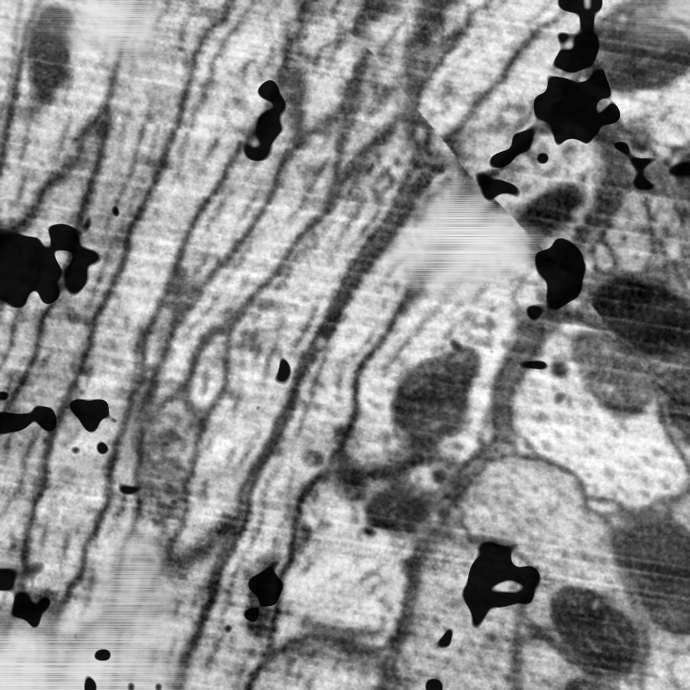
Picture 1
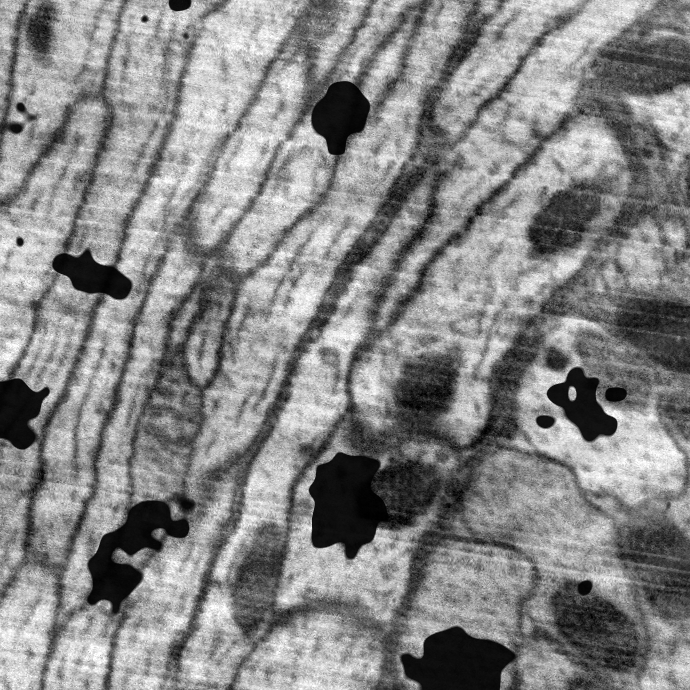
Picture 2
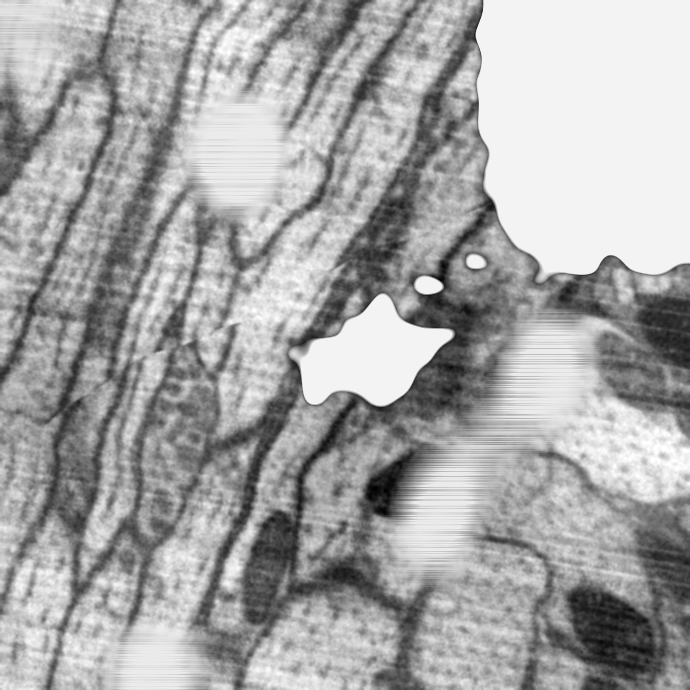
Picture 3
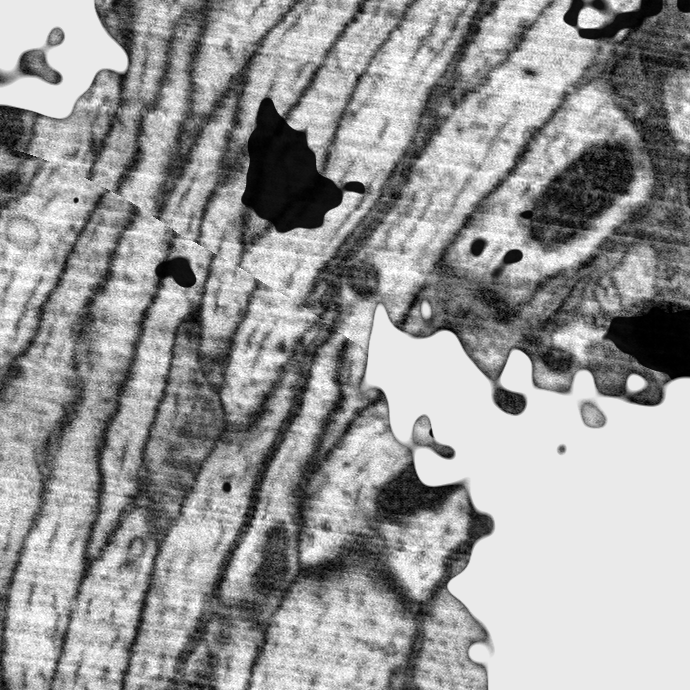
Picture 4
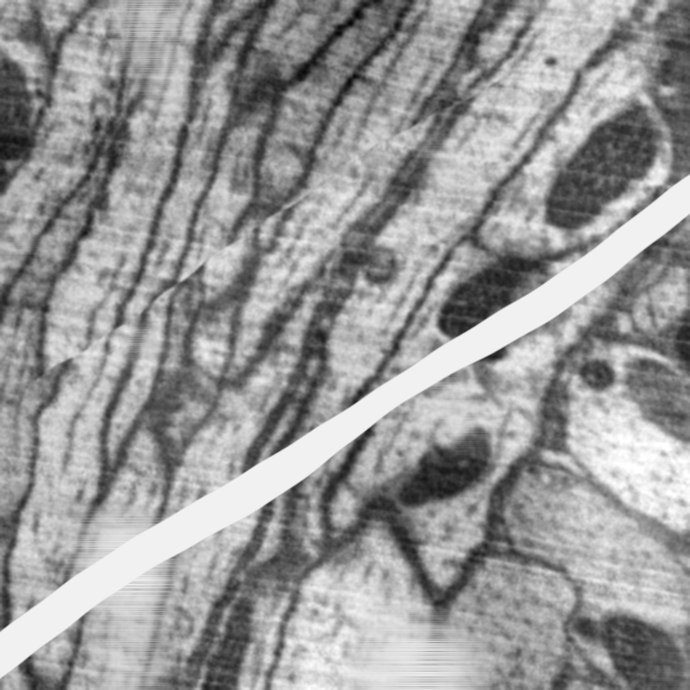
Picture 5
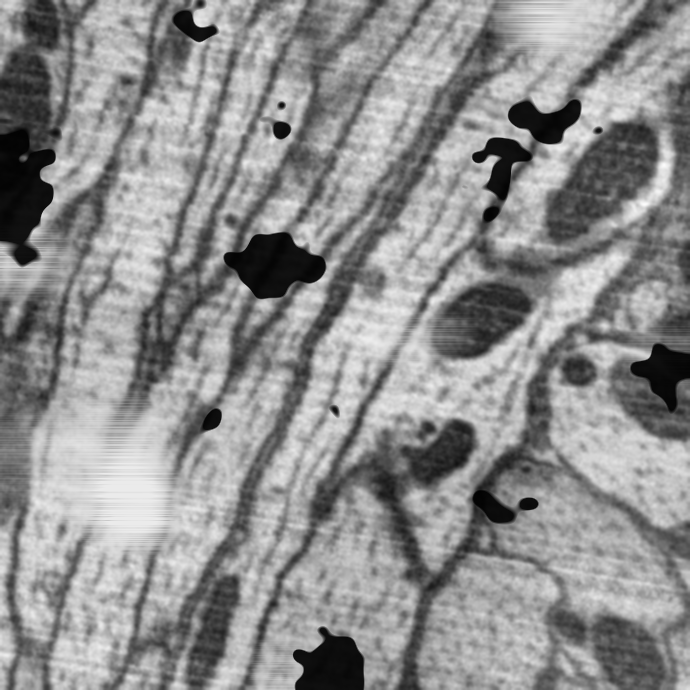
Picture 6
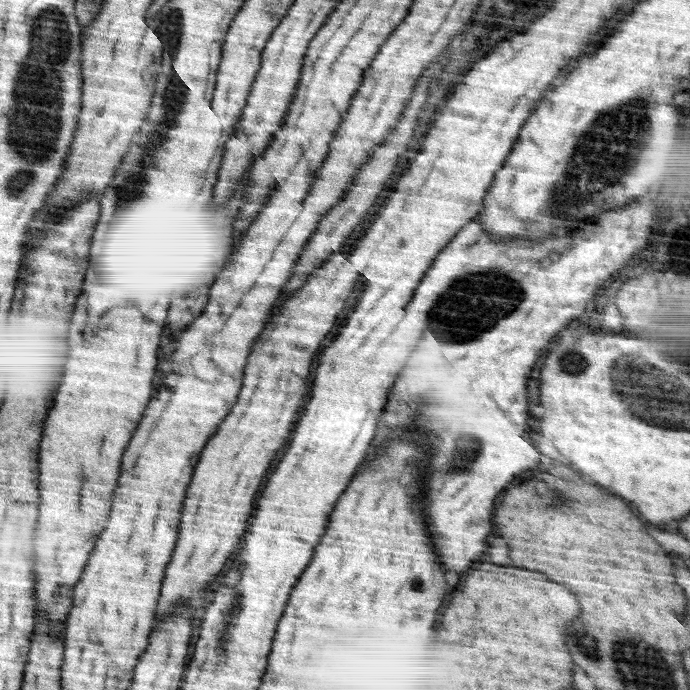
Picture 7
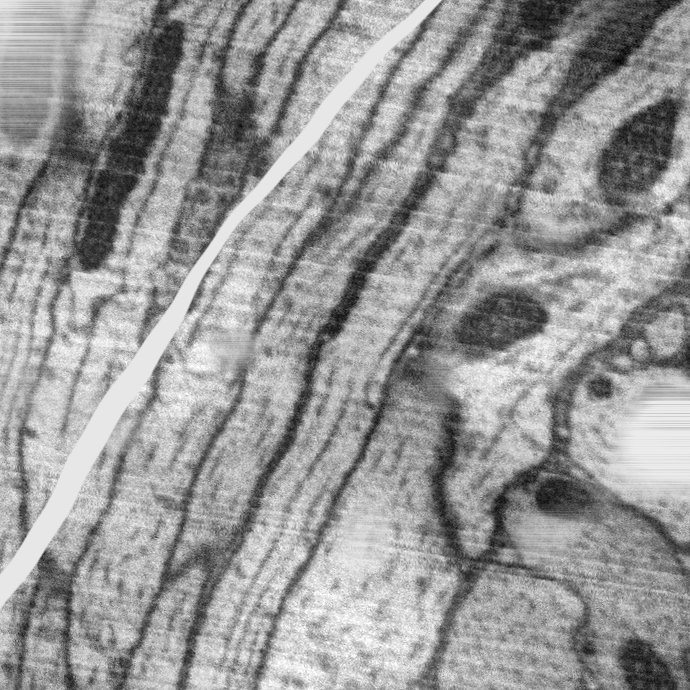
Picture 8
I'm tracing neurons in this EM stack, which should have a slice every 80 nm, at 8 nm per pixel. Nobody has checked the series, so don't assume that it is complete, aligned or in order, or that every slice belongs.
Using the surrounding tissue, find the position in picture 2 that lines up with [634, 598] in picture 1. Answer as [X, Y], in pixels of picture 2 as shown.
[626, 589]

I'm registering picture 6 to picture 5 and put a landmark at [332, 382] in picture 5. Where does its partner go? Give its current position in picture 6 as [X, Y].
[326, 401]

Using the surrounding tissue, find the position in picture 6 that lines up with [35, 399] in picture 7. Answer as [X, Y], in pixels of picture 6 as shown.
[25, 388]

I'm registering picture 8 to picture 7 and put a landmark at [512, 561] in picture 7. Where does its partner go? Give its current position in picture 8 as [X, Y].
[514, 559]

